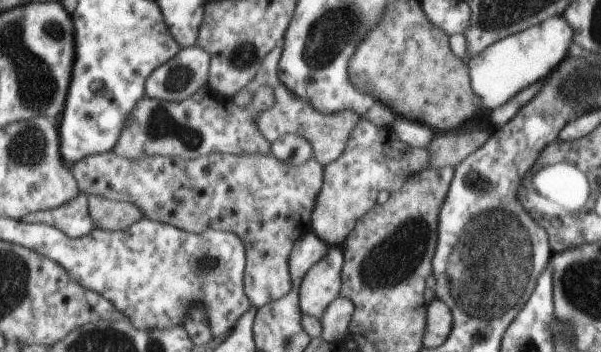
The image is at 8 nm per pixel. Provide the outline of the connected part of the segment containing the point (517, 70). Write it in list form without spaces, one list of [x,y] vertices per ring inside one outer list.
[[[563,16],[550,17],[529,30],[523,30],[495,42],[487,54],[477,54],[469,60],[471,82],[475,82],[475,95],[483,98],[484,115],[499,109],[518,96],[523,90],[542,81],[553,68],[569,56],[569,48],[574,42],[574,30]]]

